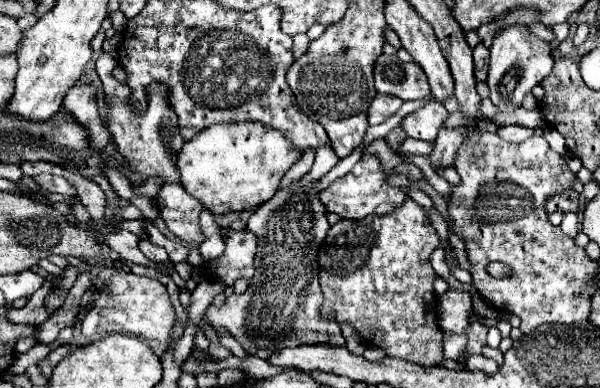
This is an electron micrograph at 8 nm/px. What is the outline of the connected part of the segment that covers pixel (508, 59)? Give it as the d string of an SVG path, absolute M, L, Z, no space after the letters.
M514 24L504 28L504 32L498 38L494 38L490 46L490 64L488 64L486 84L490 88L492 104L498 106L500 110L518 108L524 96L552 72L554 60L550 54L552 50L548 42L536 38L532 32L526 30L526 26Z

